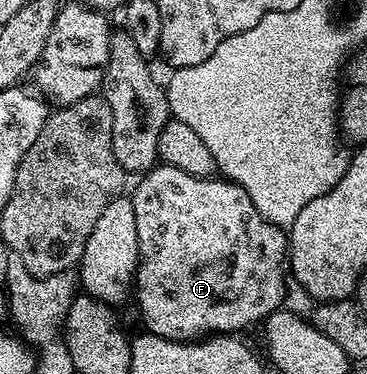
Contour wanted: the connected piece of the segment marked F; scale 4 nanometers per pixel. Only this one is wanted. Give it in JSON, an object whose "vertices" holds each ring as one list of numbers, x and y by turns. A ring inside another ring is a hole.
{"vertices":[[164,164,154,165,153,169,146,170,140,175,141,183,138,184,134,190,131,190,131,197,133,199,133,207,135,208,135,232,139,236,139,257,137,257,137,272,135,275,135,302,137,298,137,306,141,309,141,318,145,321,144,329,148,333,159,336,160,338,166,338,172,342,197,342,198,340,208,339,210,336,233,336,238,332,237,330,245,330,248,326,264,323,265,319,269,315,273,314,284,303,285,291,287,289,287,283,285,283,285,274,287,278,287,234,280,226,276,226,274,222,268,222,268,220,262,216,259,212,259,208,255,208,255,204,251,204,251,196,247,196,247,192,239,184,230,182,228,178,224,176,210,176,207,178,200,178,199,176,191,176,191,172,183,172,183,168,175,168,174,166,167,166]]}

